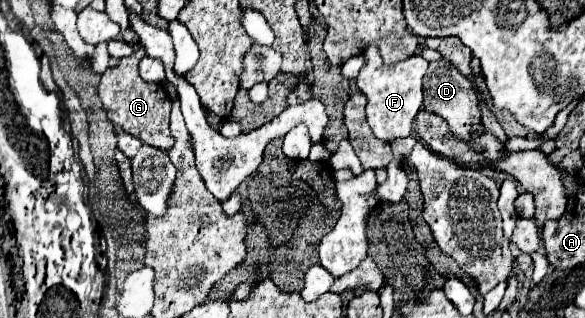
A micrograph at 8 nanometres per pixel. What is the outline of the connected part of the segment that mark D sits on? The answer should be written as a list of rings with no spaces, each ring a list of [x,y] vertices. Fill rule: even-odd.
[[[450,61],[430,63],[428,73],[424,75],[424,109],[428,113],[436,113],[446,119],[452,133],[464,143],[472,143],[472,133],[482,131],[482,109],[480,109],[480,93],[476,91],[470,77],[462,75]]]

